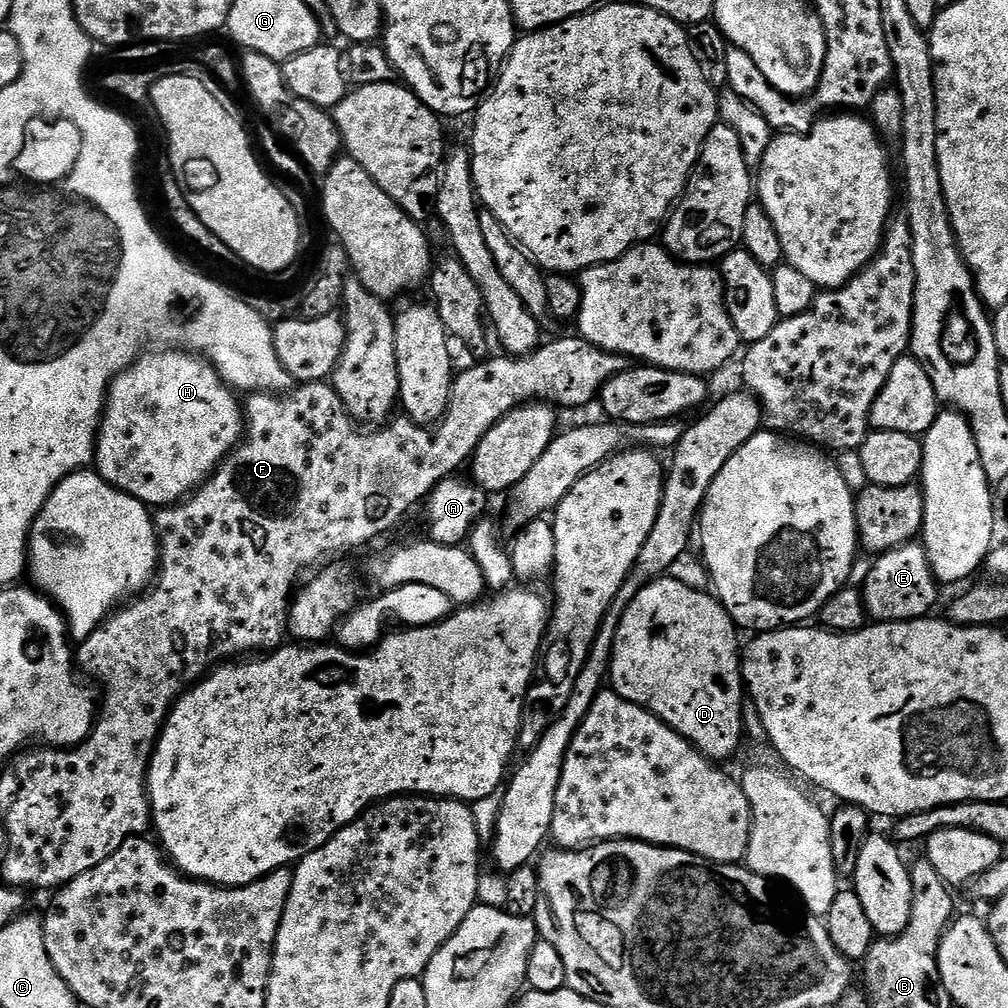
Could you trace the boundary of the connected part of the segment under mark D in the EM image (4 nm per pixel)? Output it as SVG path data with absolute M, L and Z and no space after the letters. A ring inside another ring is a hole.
M656 578L644 585L644 588L638 594L626 612L622 615L622 622L618 626L616 641L612 647L612 666L610 669L610 688L611 691L617 692L622 698L634 702L638 706L648 709L654 713L663 724L676 731L682 738L686 738L694 745L703 756L713 762L724 762L728 760L740 748L741 742L745 739L743 726L743 702L746 697L744 687L744 678L742 675L742 640L738 637L736 623L730 618L730 614L724 609L723 604L711 591L692 588L689 585L683 585L682 582L669 578Z

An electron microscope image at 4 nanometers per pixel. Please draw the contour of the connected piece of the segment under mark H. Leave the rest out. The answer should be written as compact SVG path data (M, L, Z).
M156 350L151 354L145 354L136 361L122 375L116 377L108 389L108 402L104 406L104 418L100 426L100 434L96 442L96 458L94 461L95 471L99 472L103 480L107 480L123 492L128 492L134 498L138 498L143 504L149 506L171 506L179 504L181 500L192 495L217 468L223 463L234 448L241 443L246 432L246 412L238 401L237 393L229 388L215 368L207 360L191 353L177 352L175 350Z

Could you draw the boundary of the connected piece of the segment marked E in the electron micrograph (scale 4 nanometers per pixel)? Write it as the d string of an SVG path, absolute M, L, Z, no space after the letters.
M923 543L903 544L877 555L864 580L864 611L873 621L893 624L896 620L922 620L936 604L938 581L932 572Z

